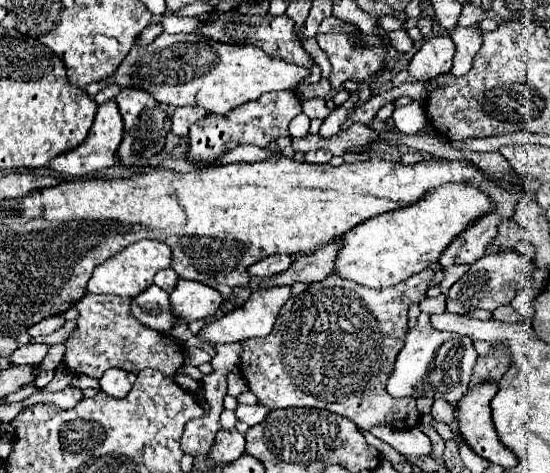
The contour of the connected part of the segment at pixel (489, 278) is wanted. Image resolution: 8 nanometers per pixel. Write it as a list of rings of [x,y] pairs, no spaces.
[[[517,250],[489,252],[483,258],[479,258],[475,264],[471,264],[471,270],[449,288],[449,292],[445,294],[447,312],[459,314],[459,316],[465,316],[477,308],[493,312],[495,308],[509,304],[529,284],[531,272],[533,272],[533,266]]]

